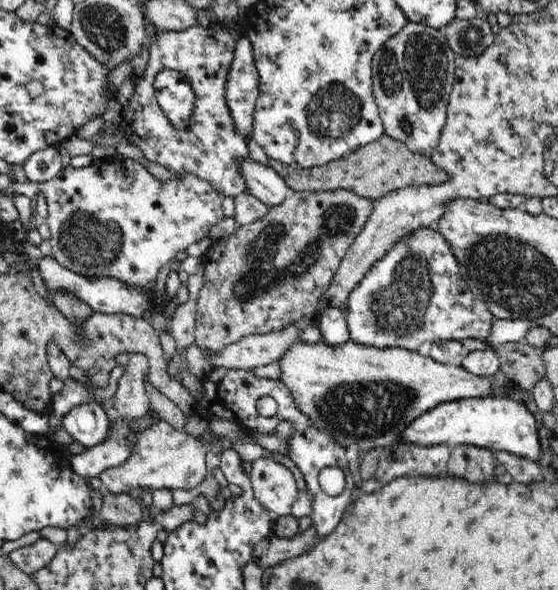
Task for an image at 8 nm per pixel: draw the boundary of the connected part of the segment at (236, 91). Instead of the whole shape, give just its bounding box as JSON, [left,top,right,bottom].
[225,38,260,141]

